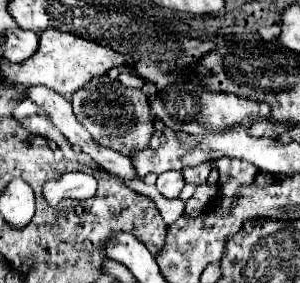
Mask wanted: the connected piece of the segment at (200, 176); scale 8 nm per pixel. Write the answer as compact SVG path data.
M203 163L203 165L197 165L197 167L187 167L187 169L183 169L185 183L191 183L195 187L205 185L209 171L211 171L211 165L209 163Z

